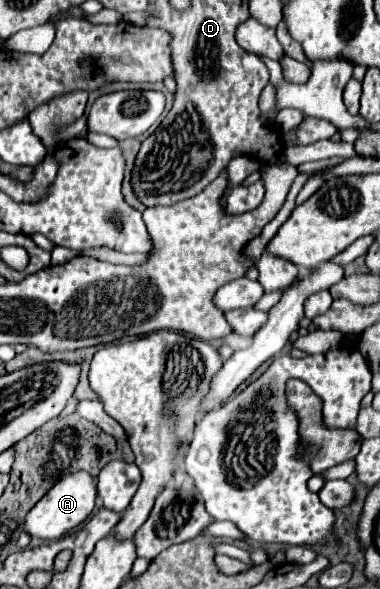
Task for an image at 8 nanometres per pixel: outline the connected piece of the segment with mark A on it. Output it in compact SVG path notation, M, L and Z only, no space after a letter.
M72 472L60 478L58 484L52 486L52 490L48 490L48 494L44 494L42 500L36 502L36 506L28 512L26 532L32 534L34 538L44 538L44 540L62 538L90 516L94 504L96 504L96 482L90 476L90 472Z

